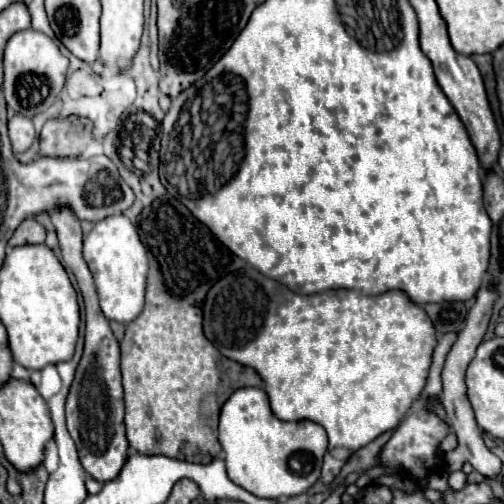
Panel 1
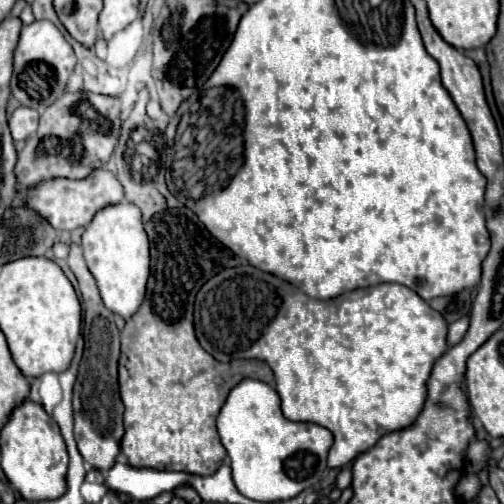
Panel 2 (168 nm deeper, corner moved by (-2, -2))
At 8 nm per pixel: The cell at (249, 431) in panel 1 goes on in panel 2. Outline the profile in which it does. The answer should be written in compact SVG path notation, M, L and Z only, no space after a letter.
M252 378L242 380L228 394L218 414L218 434L232 460L232 478L238 492L258 502L290 500L320 482L332 446L330 430L310 422L286 420L276 390Z

